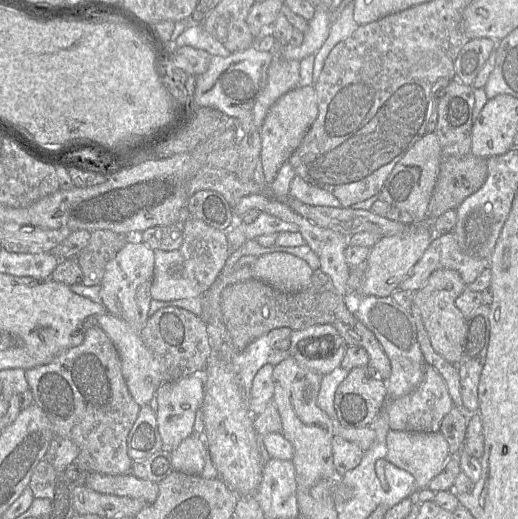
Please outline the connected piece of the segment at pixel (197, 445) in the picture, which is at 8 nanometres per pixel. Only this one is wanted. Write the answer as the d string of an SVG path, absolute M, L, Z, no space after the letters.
M191 435L171 451L174 471L200 475L205 465L206 444L202 436Z

